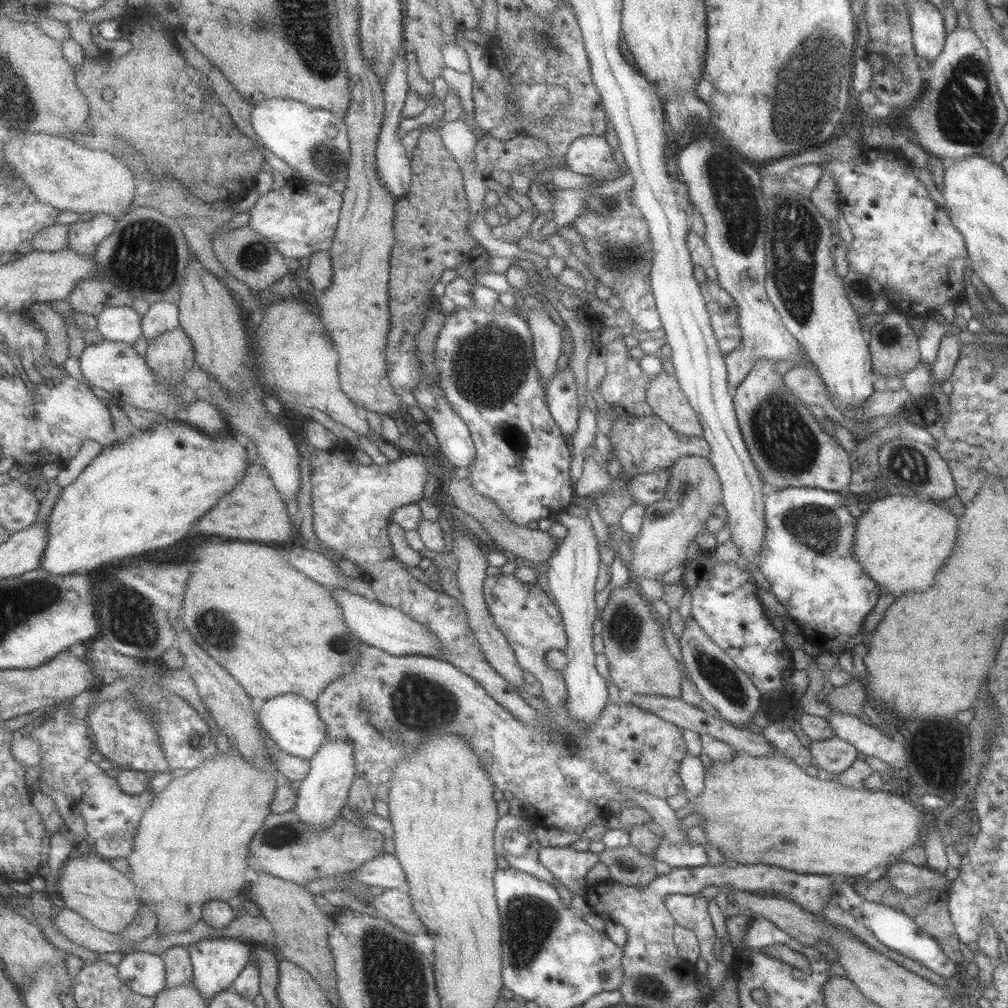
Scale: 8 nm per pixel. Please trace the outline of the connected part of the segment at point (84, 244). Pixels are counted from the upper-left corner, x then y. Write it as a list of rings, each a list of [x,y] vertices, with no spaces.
[[[111,214],[95,215],[88,221],[71,224],[67,248],[80,254],[95,255],[99,246],[119,228],[119,219]]]

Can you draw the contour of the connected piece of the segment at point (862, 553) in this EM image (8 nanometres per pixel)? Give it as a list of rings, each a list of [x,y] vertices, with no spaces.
[[[906,491],[899,493],[894,492],[894,494],[886,496],[886,498],[876,500],[872,506],[869,506],[868,511],[857,519],[854,546],[852,546],[851,555],[857,560],[857,563],[860,564],[863,571],[879,586],[882,595],[893,594],[896,599],[899,599],[908,592],[924,592],[929,586],[933,585],[935,574],[939,571],[939,568],[945,563],[945,560],[950,554],[952,554],[952,550],[954,550],[954,546],[956,546],[960,517],[956,517],[956,515],[951,513],[948,508],[944,506],[935,505],[931,499],[931,497],[926,497],[919,493],[909,495]]]

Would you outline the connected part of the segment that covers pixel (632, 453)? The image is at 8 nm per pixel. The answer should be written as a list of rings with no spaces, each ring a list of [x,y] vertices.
[[[621,412],[613,420],[611,434],[608,437],[614,461],[620,462],[623,472],[629,472],[634,477],[670,469],[677,458],[686,455],[708,457],[711,454],[711,446],[704,437],[689,437],[680,434],[655,415],[634,416]]]

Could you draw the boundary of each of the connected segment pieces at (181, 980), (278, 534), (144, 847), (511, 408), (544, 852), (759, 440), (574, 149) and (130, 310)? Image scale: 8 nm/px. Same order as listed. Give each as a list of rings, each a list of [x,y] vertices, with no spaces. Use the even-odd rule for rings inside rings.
[[[178,945],[164,954],[168,969],[168,989],[184,986],[195,978],[192,953],[191,946]]]
[[[257,462],[249,466],[244,480],[231,493],[224,496],[224,500],[220,500],[218,506],[208,512],[208,516],[197,522],[196,529],[198,532],[210,532],[218,536],[244,538],[244,540],[288,542],[295,538],[297,532],[294,532],[292,516],[288,512],[286,502],[270,471],[264,464]]]
[[[232,744],[230,750],[218,757],[204,762],[200,769],[180,773],[177,780],[157,795],[152,809],[139,828],[134,852],[130,856],[132,876],[142,890],[142,898],[149,908],[158,914],[160,919],[158,934],[178,934],[195,928],[198,922],[205,920],[205,909],[213,900],[225,900],[222,892],[244,888],[249,882],[246,872],[250,868],[251,844],[259,830],[264,827],[276,800],[276,793],[282,785],[289,783],[288,777],[282,773],[276,758],[268,771],[256,767],[248,761]]]
[[[459,308],[458,311],[448,314],[444,328],[442,328],[435,347],[436,366],[441,373],[440,380],[442,386],[448,395],[448,400],[454,405],[454,410],[459,412],[460,416],[471,426],[477,449],[479,450],[476,462],[469,468],[468,481],[472,488],[485,494],[488,498],[493,498],[506,513],[506,516],[520,526],[528,526],[534,520],[540,522],[542,518],[556,517],[560,513],[566,512],[568,506],[574,502],[574,496],[578,494],[576,484],[572,478],[572,457],[574,455],[571,440],[559,425],[556,417],[551,412],[548,403],[548,386],[541,379],[539,366],[536,364],[536,342],[533,329],[529,321],[526,322],[524,317],[520,317],[516,311],[496,312],[486,310],[469,310],[468,308]]]
[[[542,846],[539,860],[574,895],[584,898],[587,892],[586,876],[599,861],[599,854],[589,850],[578,851],[569,846]]]
[[[766,358],[758,360],[732,393],[742,436],[765,488],[795,486],[834,492],[847,488],[854,471],[852,455],[820,425],[809,406],[783,385],[774,364]]]
[[[586,135],[572,143],[571,149],[567,154],[568,166],[582,174],[603,174],[608,181],[611,181],[622,176],[618,173],[619,165],[614,159],[613,151],[613,148],[604,136]]]
[[[109,307],[99,316],[99,330],[106,340],[136,344],[145,336],[143,316],[134,307]]]

